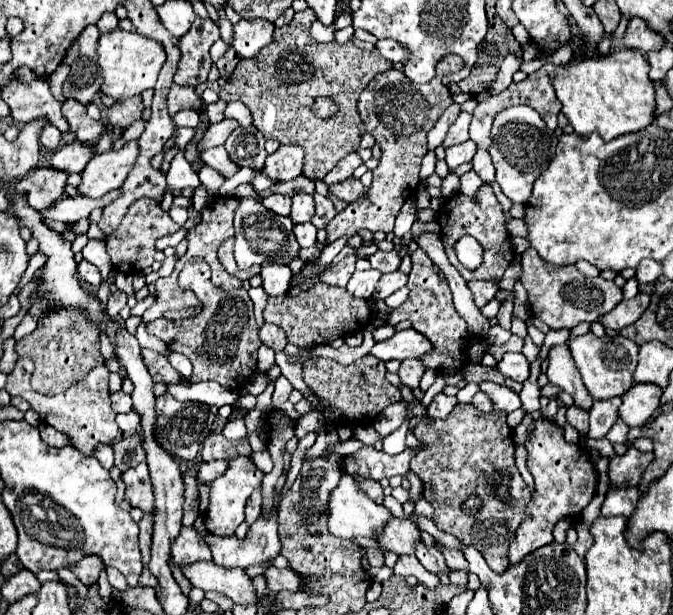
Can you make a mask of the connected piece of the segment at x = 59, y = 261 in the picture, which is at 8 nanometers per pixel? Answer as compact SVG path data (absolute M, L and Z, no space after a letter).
M12 194L8 196L14 204L14 214L20 218L20 224L30 228L32 230L32 236L40 242L40 252L44 252L48 256L48 262L46 262L46 272L44 272L44 280L36 292L36 298L32 300L32 308L30 308L30 314L34 318L38 318L42 312L46 312L46 308L54 308L54 306L78 306L78 308L84 308L86 314L90 316L90 322L98 324L98 314L100 314L100 302L98 298L90 298L88 292L84 292L76 280L76 262L74 262L74 252L72 252L72 244L66 242L58 232L52 232L44 222L42 222L42 216L40 212L36 212L34 208L30 208L26 204L26 198L24 196L18 196L18 194Z

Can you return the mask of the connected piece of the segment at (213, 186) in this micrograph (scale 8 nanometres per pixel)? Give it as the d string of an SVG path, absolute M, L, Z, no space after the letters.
M204 166L204 168L198 172L198 178L200 178L202 186L208 188L208 190L212 190L212 192L218 192L218 188L224 184L224 176L222 176L220 172L208 168L208 166Z

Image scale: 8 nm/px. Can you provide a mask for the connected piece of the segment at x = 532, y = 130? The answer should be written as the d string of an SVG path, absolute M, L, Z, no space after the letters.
M510 106L496 114L492 124L492 146L488 152L496 168L496 182L500 184L504 196L508 196L512 202L526 204L534 180L542 170L548 168L550 160L554 158L556 142L558 138L554 132L546 128L540 114L530 106Z

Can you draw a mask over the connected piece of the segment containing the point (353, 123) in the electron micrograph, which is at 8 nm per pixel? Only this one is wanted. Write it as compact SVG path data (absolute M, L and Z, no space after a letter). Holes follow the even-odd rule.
M306 8L296 12L290 24L274 28L272 42L262 48L258 56L240 60L232 78L220 92L220 98L226 102L240 100L246 104L252 112L252 124L264 134L264 138L302 146L306 150L302 174L310 180L324 178L330 168L360 146L360 138L366 130L356 112L358 96L376 74L392 68L388 60L382 60L378 50L362 50L350 42L316 42L310 36L310 26L315 20L312 8ZM316 96L334 96L340 106L338 114L330 120L314 118L310 104Z

